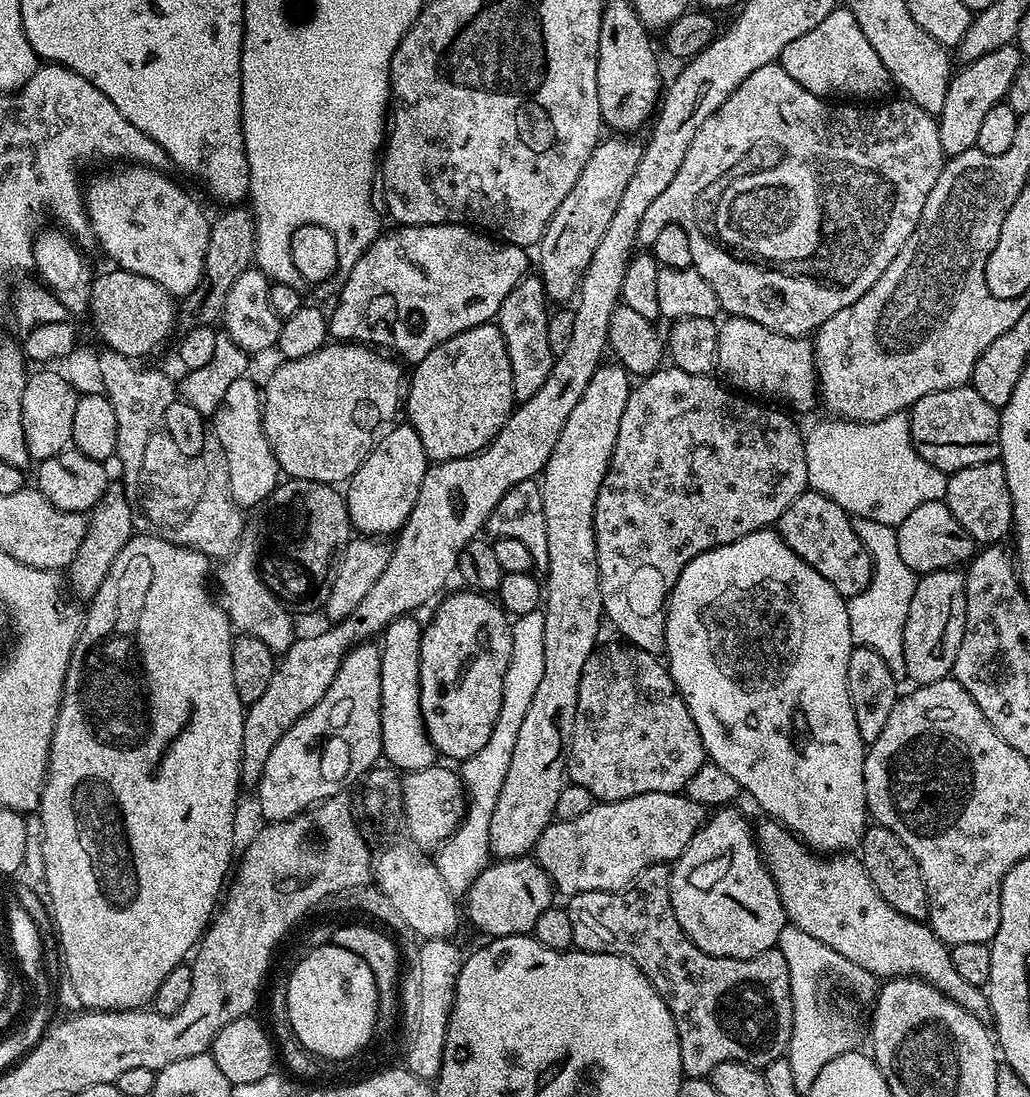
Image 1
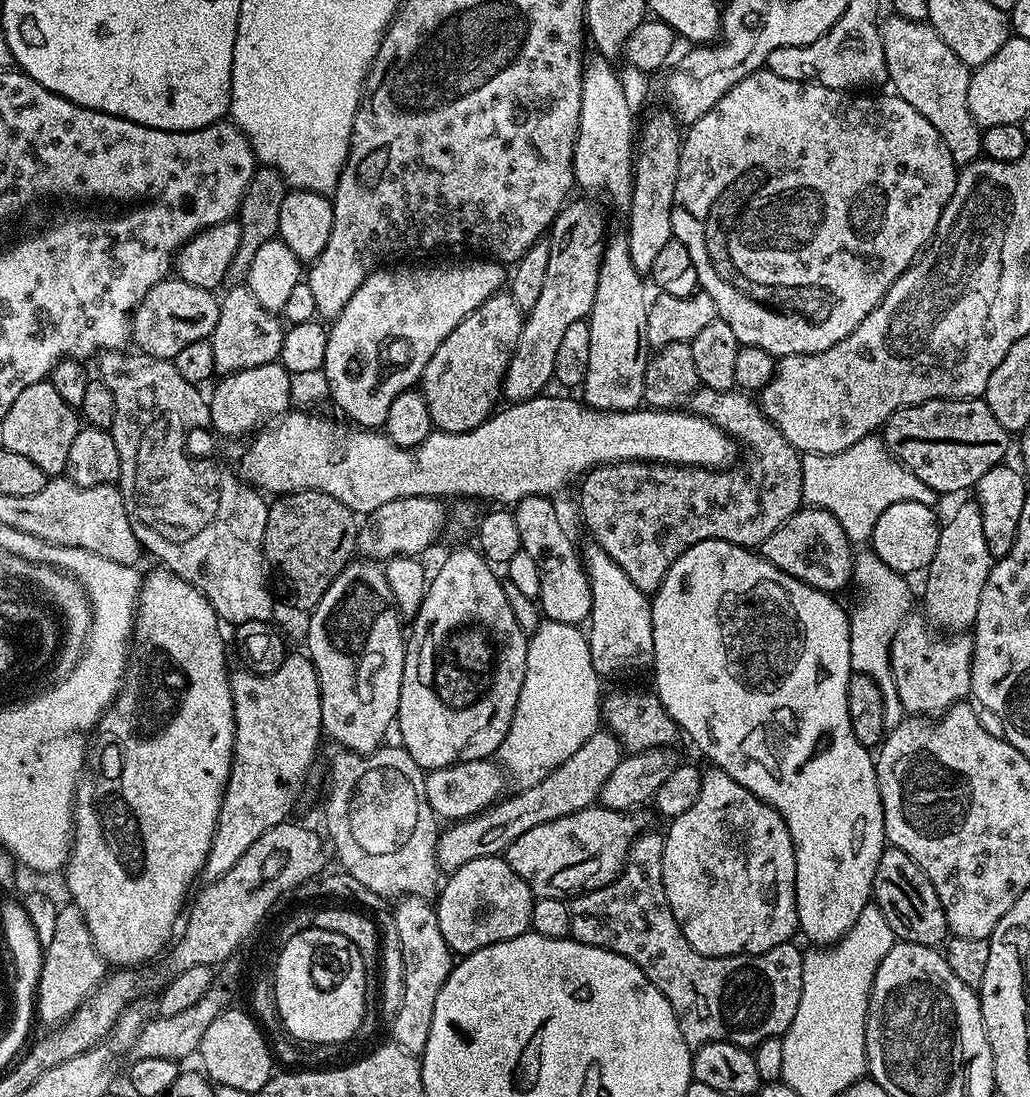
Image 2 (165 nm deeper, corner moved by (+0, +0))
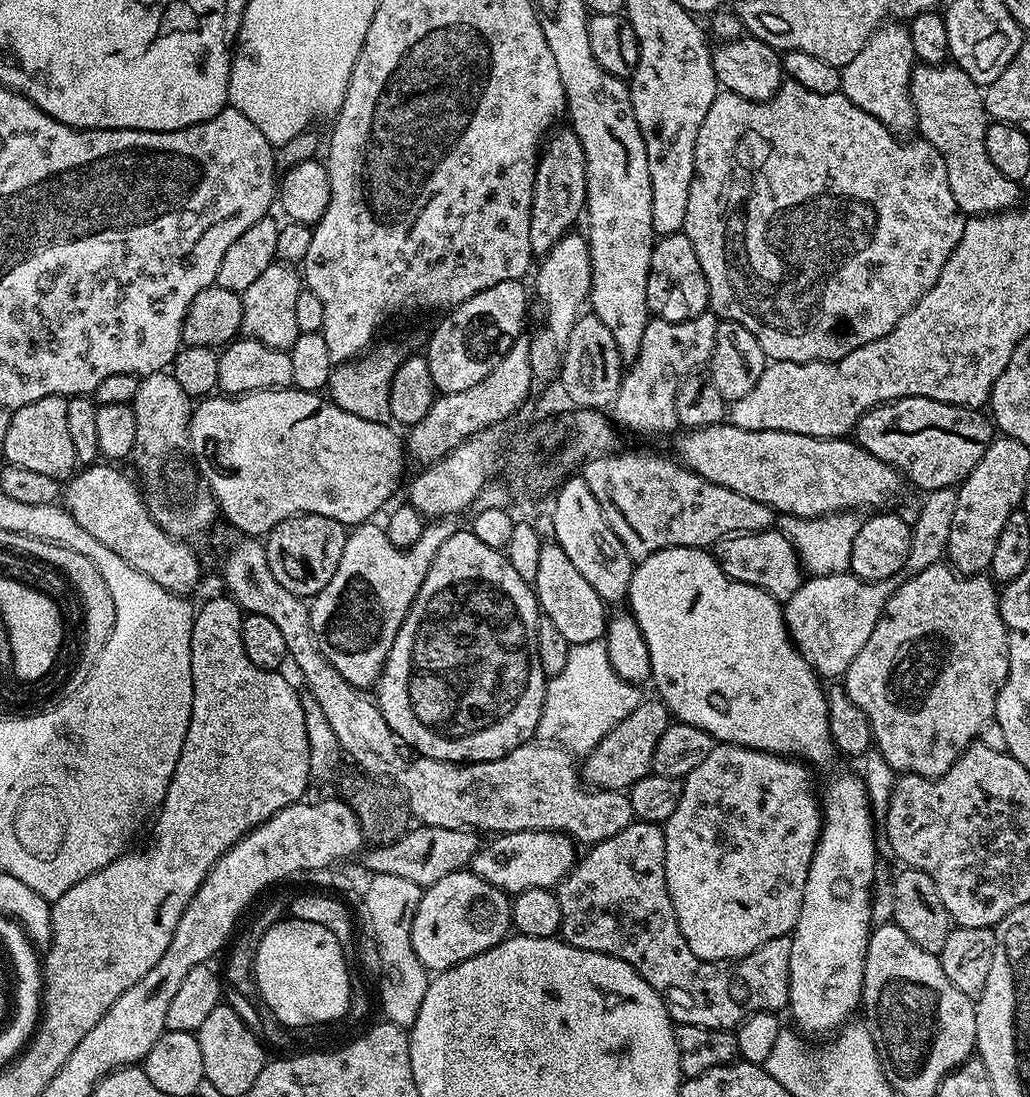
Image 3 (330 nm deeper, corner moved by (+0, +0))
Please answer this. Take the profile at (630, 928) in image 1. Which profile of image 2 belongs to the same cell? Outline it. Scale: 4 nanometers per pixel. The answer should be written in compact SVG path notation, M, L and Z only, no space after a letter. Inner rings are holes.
M641 831L635 842L632 843L628 851L628 860L615 880L612 880L606 886L596 888L593 892L582 892L571 901L571 939L578 941L580 944L592 944L595 948L605 948L614 954L624 956L630 962L634 962L634 966L638 966L638 970L642 970L642 974L646 974L648 981L670 1002L670 1006L678 1018L678 1026L682 1030L682 1038L687 1042L689 1048L693 1050L701 1048L706 1042L718 1042L719 1040L728 1040L732 1044L752 1050L764 1040L769 1040L775 1036L783 1037L784 1031L790 1026L790 1022L794 1022L794 1014L798 1014L798 1006L802 998L802 962L804 961L804 952L801 949L796 949L795 943L792 942L779 944L762 954L754 954L753 956L704 956L698 950L694 950L694 946L690 946L690 942L686 942L686 938L670 910L670 902L666 898L666 890L662 886L663 835L659 831L657 833L648 831Z

